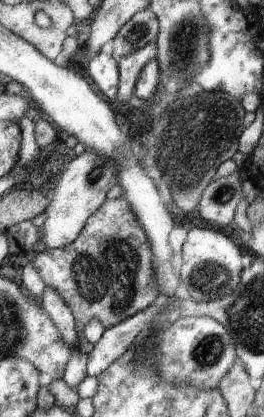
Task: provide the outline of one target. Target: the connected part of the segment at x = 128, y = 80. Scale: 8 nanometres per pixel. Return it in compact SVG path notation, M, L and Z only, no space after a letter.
M155 43L147 44L147 47L141 49L141 53L130 53L129 55L120 57L120 85L119 93L116 99L120 102L126 102L135 95L136 81L139 79L139 74L146 66L148 61L156 59L157 49Z

